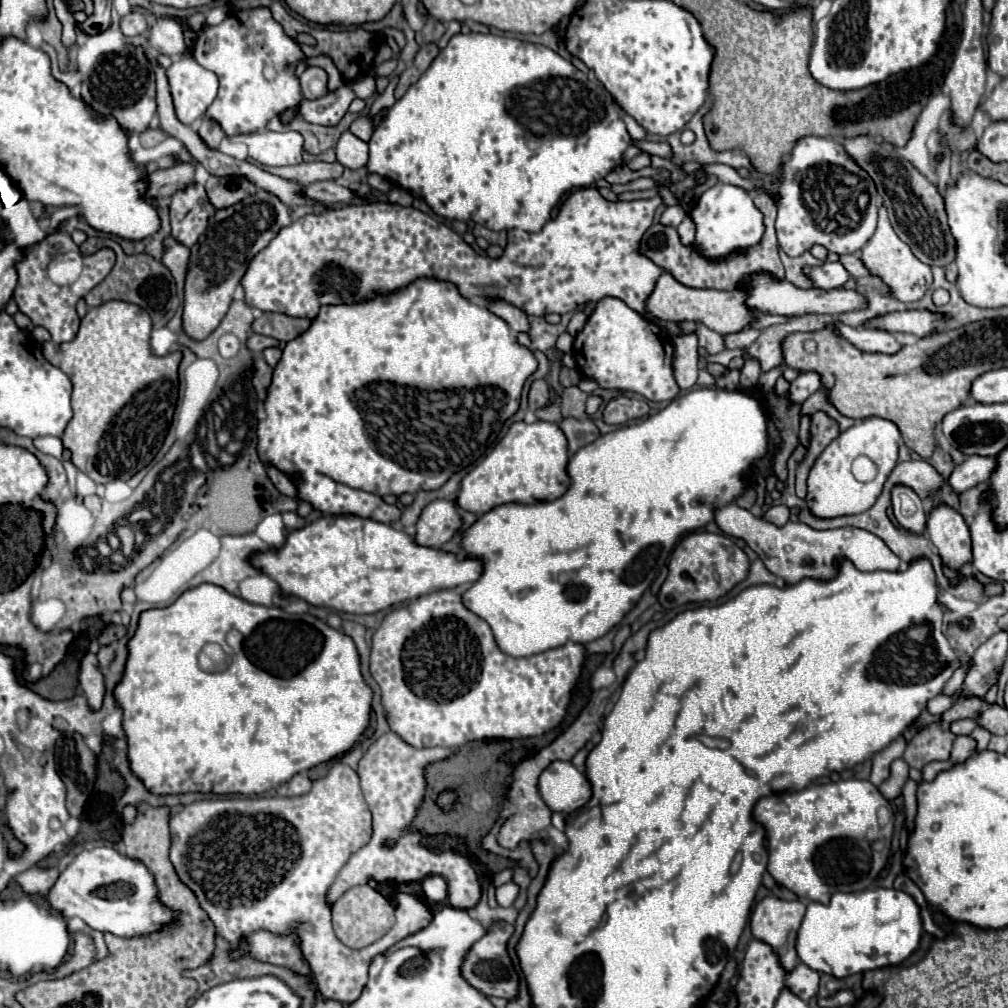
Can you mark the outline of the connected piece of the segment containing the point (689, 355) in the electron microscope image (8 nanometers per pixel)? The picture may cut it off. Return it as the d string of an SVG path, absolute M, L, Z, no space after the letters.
M696 333L674 337L674 379L682 391L696 385L698 377L698 337Z

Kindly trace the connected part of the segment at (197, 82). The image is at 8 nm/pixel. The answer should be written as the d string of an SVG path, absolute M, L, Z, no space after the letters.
M190 55L176 59L166 69L176 115L184 125L202 117L218 91L218 79L212 71L200 67Z

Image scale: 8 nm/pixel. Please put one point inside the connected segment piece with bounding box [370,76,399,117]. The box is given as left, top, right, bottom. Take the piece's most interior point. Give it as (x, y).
(386, 99)

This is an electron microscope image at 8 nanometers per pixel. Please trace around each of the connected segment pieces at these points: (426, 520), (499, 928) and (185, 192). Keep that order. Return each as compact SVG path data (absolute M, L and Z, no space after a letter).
M432 501L422 509L422 515L416 523L414 541L422 547L438 549L444 545L460 527L460 515L454 501Z
M494 921L482 939L478 939L470 951L466 953L464 961L462 961L462 967L460 967L460 973L462 977L474 987L478 989L480 993L484 995L492 995L492 997L504 997L504 999L512 999L516 993L518 993L518 973L514 973L514 967L512 967L512 961L508 957L508 951L506 951L506 943L510 939L510 935L514 933L514 927L506 921Z
M190 183L184 189L178 189L170 199L172 237L186 247L192 247L206 229L214 211L216 209L210 207L202 185Z

